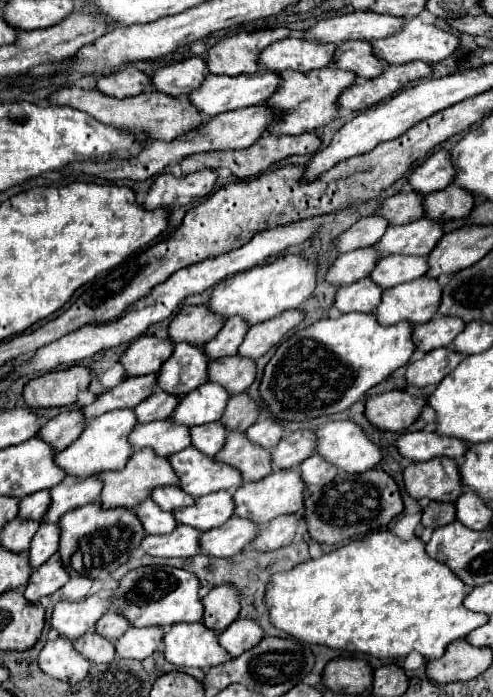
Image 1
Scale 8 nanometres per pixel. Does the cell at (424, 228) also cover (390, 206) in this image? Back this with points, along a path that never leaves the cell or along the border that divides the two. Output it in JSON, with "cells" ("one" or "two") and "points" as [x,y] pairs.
{"cells":"two","points":[[390,226],[412,223],[413,221],[418,221],[419,219],[421,219],[421,217],[425,216]]}

